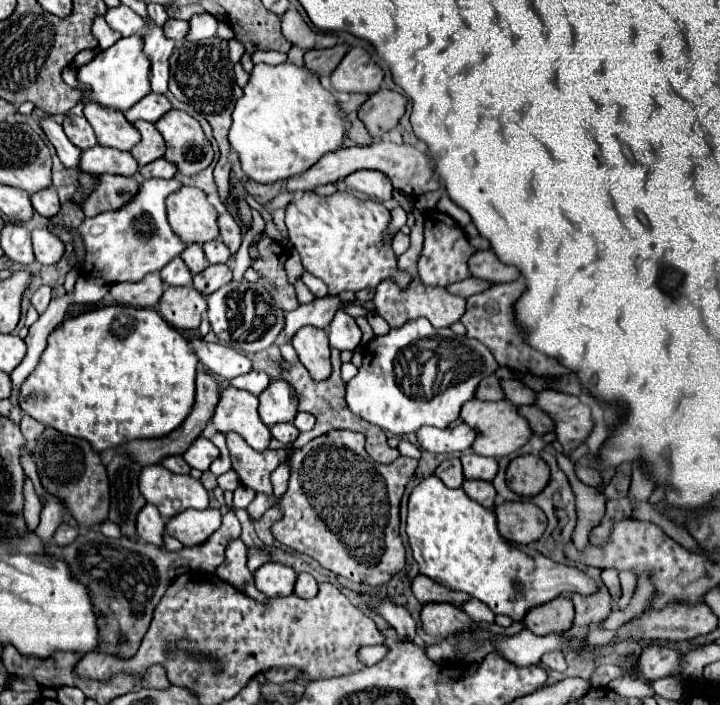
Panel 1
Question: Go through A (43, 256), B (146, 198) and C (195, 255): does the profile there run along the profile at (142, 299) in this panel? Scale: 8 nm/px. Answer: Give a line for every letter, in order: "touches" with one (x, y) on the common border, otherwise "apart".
A: apart
B: touches (134, 282)
C: apart

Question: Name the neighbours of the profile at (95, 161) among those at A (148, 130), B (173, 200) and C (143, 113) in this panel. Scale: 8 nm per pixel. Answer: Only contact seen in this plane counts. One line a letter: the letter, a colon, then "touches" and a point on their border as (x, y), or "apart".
A: touches (135, 159)
B: apart
C: apart

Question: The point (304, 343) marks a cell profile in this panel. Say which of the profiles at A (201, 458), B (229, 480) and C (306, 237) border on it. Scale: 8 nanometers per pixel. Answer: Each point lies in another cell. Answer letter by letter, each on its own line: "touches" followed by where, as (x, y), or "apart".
A: apart
B: apart
C: apart

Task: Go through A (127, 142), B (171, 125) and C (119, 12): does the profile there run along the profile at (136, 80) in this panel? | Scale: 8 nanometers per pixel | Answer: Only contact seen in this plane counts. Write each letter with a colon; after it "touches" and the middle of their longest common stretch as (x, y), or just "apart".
A: touches (104, 106)
B: apart
C: touches (131, 35)

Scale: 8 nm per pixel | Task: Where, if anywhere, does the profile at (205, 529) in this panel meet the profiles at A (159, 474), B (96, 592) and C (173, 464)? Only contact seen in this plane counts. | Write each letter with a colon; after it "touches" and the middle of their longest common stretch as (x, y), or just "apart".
A: touches (188, 508)
B: touches (208, 537)
C: apart

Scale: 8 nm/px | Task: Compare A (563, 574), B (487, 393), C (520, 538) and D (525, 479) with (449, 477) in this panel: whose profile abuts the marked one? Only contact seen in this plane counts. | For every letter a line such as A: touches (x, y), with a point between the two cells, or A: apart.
A: touches (445, 484)
B: apart
C: apart
D: apart

